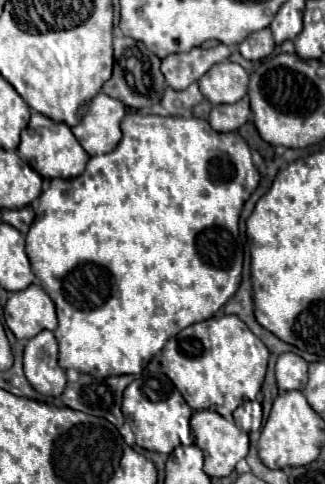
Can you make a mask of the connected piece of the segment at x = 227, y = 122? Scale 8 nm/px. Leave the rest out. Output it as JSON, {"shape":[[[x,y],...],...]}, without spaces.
{"shape":[[[244,96],[236,104],[214,106],[208,116],[208,122],[218,132],[234,132],[248,120],[248,116],[250,116],[250,104],[248,96]]]}

